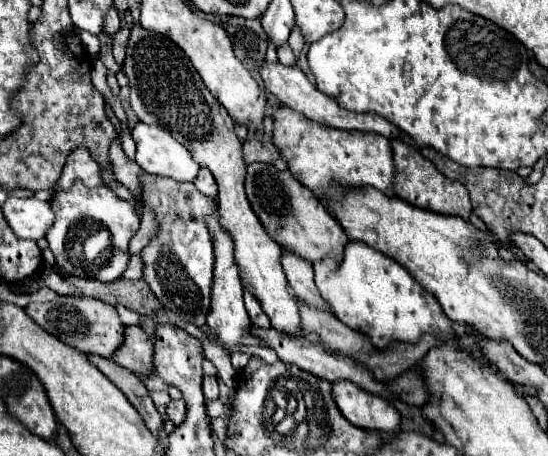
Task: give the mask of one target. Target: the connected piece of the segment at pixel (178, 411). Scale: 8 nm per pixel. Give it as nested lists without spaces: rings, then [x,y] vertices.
[[[171,401],[167,405],[167,417],[175,423],[175,425],[181,425],[181,421],[185,419],[187,415],[187,407],[185,407],[185,401]]]

